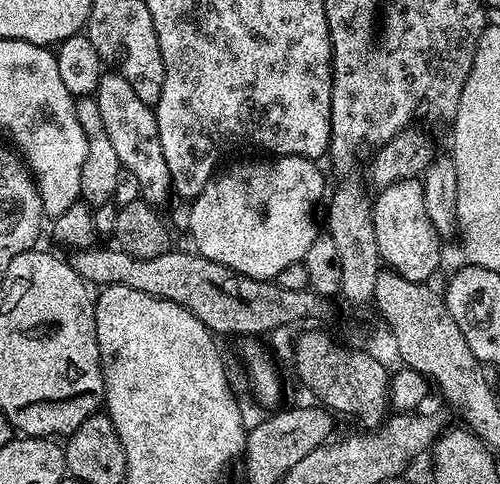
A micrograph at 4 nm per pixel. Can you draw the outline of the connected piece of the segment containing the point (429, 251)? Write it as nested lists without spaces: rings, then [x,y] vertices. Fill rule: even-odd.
[[[421,179],[396,182],[381,189],[373,199],[376,246],[380,250],[383,265],[389,271],[402,276],[413,284],[425,284],[434,271],[439,271],[443,249],[438,246],[438,231],[428,222],[424,211],[424,190]],[[379,196],[379,197],[378,197]]]

